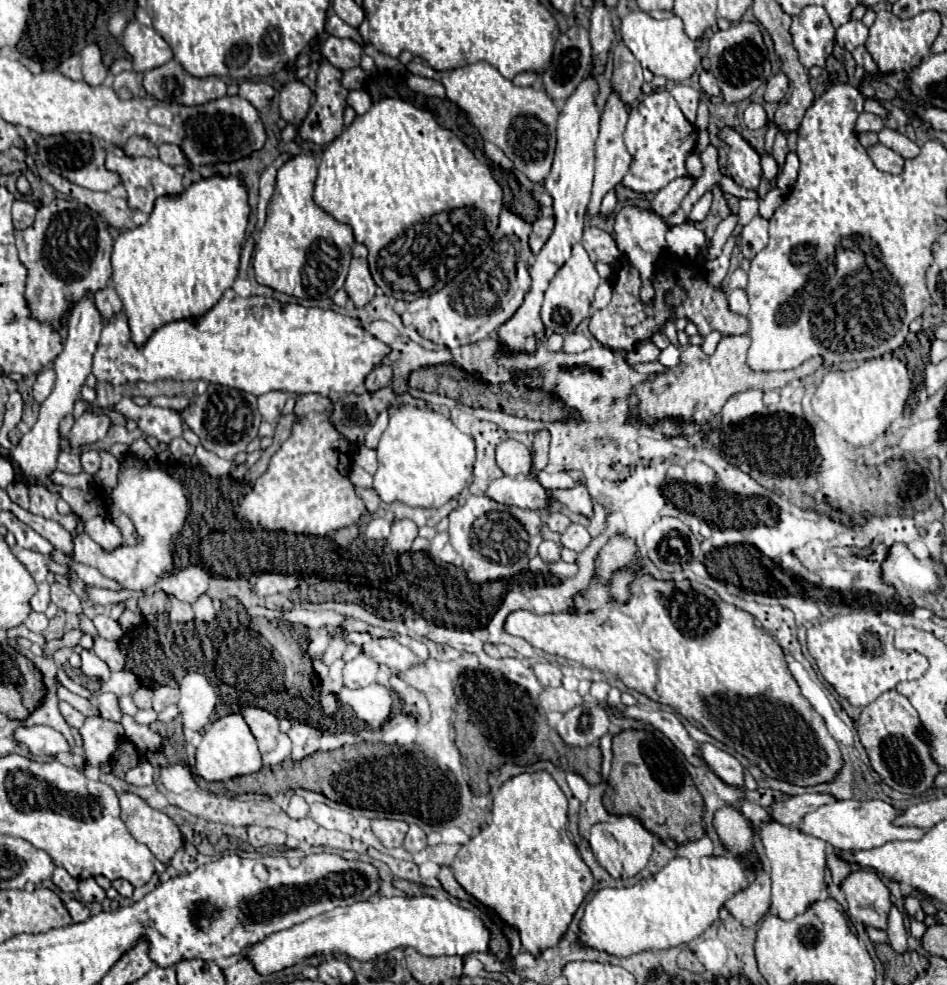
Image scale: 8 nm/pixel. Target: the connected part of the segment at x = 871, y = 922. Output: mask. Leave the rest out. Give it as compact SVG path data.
M860 869L856 873L850 873L840 889L846 895L848 915L854 921L886 931L892 901L888 887L874 871Z

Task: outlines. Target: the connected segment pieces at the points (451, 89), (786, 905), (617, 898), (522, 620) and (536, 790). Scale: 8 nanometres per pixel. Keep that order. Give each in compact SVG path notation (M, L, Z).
M410 61L408 71L420 77L436 77L438 81L442 81L446 87L446 97L470 115L480 135L486 141L498 145L514 163L514 167L532 183L544 183L554 159L558 119L558 107L552 103L548 93L544 93L544 89L516 87L508 79L504 79L496 67L484 61L444 73L438 73L420 61Z
M776 821L760 823L758 835L764 845L764 853L770 865L771 905L769 912L788 921L796 915L802 915L816 903L824 889L824 871L826 871L826 843L806 835L798 829L784 827Z
M756 851L748 855L702 857L698 867L692 867L684 857L674 857L656 877L642 879L634 887L600 889L586 905L580 941L616 957L686 945L718 919L718 911L730 897L754 883L758 863Z
M612 537L596 559L596 585L592 585L588 593L576 597L578 611L574 615L558 613L536 617L530 611L514 611L508 615L504 629L550 655L560 655L582 663L588 669L620 677L628 689L662 705L670 705L688 723L744 755L772 779L800 787L834 781L844 767L840 747L828 733L824 719L814 711L808 699L802 697L802 691L786 665L782 647L754 623L750 613L724 603L702 583L688 579L682 583L668 583L656 581L654 577L640 577L640 581L632 585L632 601L628 601L628 605L604 605L604 589L600 589L600 585L608 581L612 569L628 565L636 553L638 545L634 539Z
M548 773L512 777L494 797L492 823L462 845L452 863L456 881L520 933L520 953L540 955L558 945L594 885L588 865L566 833L566 811L568 801Z

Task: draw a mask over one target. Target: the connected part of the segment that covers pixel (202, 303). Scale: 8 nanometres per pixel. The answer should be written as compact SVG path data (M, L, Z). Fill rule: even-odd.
M216 175L192 183L182 195L160 197L148 223L132 231L122 231L118 235L112 249L112 283L124 305L124 315L132 331L132 341L138 345L138 349L158 327L170 321L190 321L202 317L220 301L224 291L232 287L238 275L248 213L248 191L246 187L242 187L240 179Z

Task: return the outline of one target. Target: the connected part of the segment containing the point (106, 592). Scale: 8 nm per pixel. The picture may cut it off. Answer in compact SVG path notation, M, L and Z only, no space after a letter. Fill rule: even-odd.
M86 585L86 593L94 605L116 605L116 603L124 603L126 599L140 597L140 593L130 591L130 589L114 591L114 589L100 589L100 587L90 587L90 585Z

